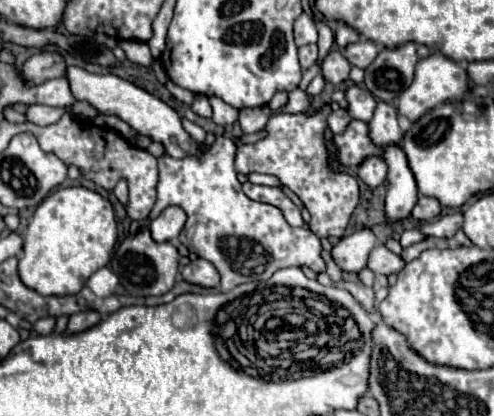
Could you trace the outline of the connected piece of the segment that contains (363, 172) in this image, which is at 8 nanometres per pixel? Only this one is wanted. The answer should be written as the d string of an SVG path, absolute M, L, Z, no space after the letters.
M366 158L366 162L362 162L362 166L358 166L358 176L366 186L378 188L386 182L388 166L380 158Z

